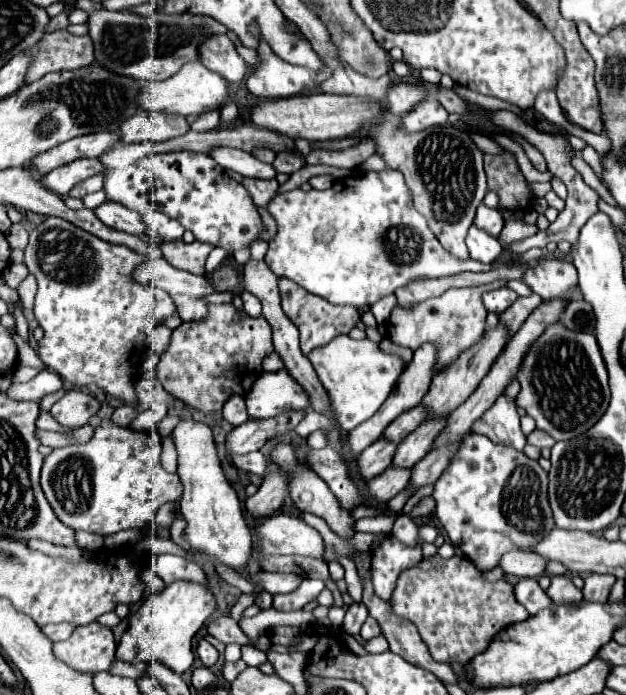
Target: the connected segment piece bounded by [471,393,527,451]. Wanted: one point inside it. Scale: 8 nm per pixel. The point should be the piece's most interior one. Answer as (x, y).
(500, 422)

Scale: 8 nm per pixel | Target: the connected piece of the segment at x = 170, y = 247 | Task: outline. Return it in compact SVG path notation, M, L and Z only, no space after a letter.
M177 239L177 241L161 243L163 257L173 267L189 271L189 273L195 273L195 275L203 275L203 265L205 265L205 259L207 259L211 249L213 249L213 245L201 243L201 241L183 243L181 239Z

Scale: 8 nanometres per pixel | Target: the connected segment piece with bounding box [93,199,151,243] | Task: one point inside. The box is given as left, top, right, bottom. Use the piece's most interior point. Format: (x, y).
(112, 214)

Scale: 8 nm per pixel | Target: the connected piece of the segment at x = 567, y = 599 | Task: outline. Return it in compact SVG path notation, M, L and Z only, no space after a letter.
M569 575L551 577L551 585L547 589L547 595L553 603L579 603L583 599L583 593L571 583Z

